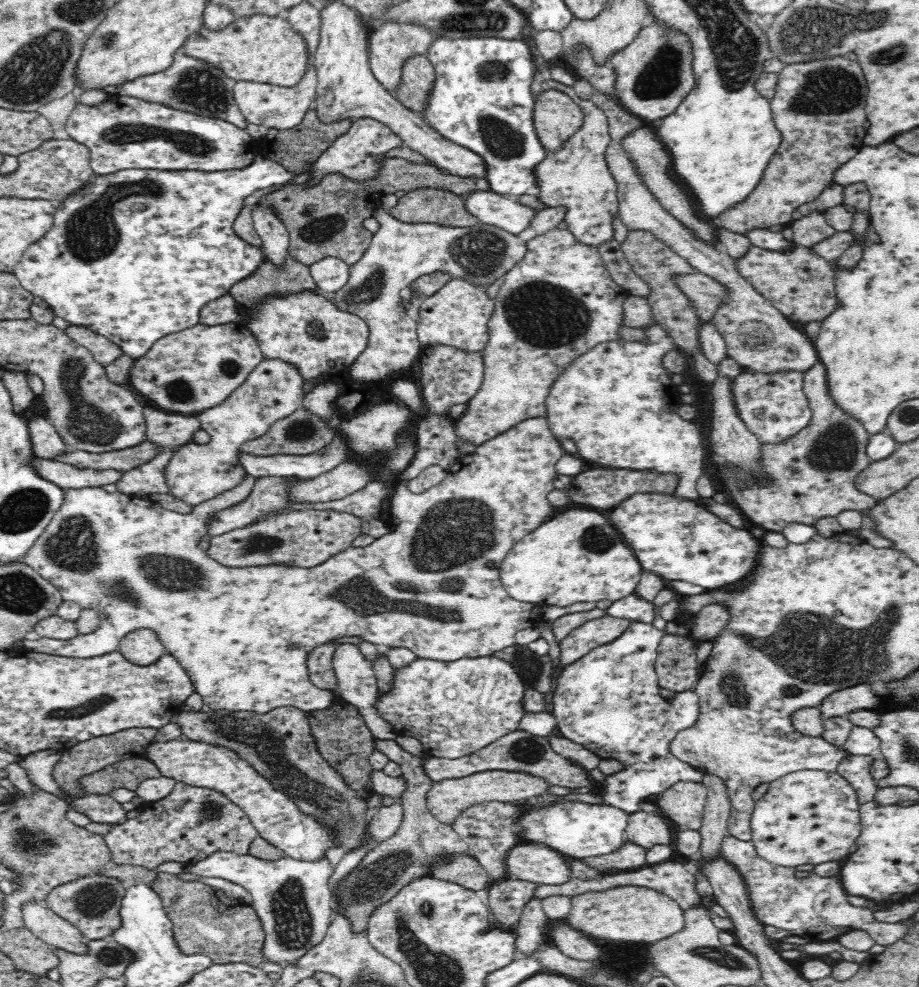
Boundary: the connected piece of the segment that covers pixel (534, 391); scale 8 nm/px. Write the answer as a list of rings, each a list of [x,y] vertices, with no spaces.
[[[558,227],[551,228],[541,235],[530,235],[530,240],[525,241],[525,243],[527,251],[524,256],[516,262],[500,282],[501,287],[495,297],[495,309],[488,321],[488,342],[481,351],[484,363],[483,381],[478,392],[467,402],[466,412],[455,421],[457,447],[462,441],[468,441],[478,446],[518,425],[519,422],[536,417],[546,417],[546,398],[548,398],[552,382],[568,368],[568,364],[580,359],[582,354],[587,354],[591,348],[598,344],[621,339],[620,330],[622,330],[622,326],[625,326],[623,323],[623,304],[630,294],[610,277],[598,249],[594,245],[587,245],[578,241],[570,229],[560,229]]]

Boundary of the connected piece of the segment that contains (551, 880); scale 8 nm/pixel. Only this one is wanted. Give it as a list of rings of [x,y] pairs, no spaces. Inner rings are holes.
[[[522,842],[509,849],[506,870],[511,877],[535,882],[538,886],[564,884],[573,876],[561,853]]]

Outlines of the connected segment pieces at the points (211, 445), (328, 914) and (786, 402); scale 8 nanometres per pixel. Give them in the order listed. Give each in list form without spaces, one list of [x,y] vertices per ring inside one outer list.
[[[278,358],[262,359],[228,398],[194,414],[211,440],[205,445],[179,446],[164,468],[168,493],[195,507],[239,485],[246,474],[237,457],[241,446],[266,434],[277,420],[298,410],[304,396],[304,377],[298,367]]]
[[[216,852],[189,867],[179,862],[164,862],[157,866],[158,872],[180,874],[186,870],[206,876],[224,878],[248,890],[248,899],[255,909],[265,932],[262,948],[263,958],[282,966],[284,961],[295,963],[308,949],[317,945],[330,926],[333,909],[330,878],[334,868],[327,857],[315,861],[300,860],[286,855],[275,861],[232,852]]]
[[[795,370],[773,373],[743,371],[740,376],[734,378],[732,399],[738,416],[761,443],[781,443],[808,426],[811,410],[803,391],[803,380],[803,373]]]

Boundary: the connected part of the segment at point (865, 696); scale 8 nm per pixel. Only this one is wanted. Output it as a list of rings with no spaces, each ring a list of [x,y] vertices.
[[[856,684],[828,695],[819,706],[822,716],[845,716],[860,709],[873,709],[878,706],[881,697],[872,692],[871,684]]]

